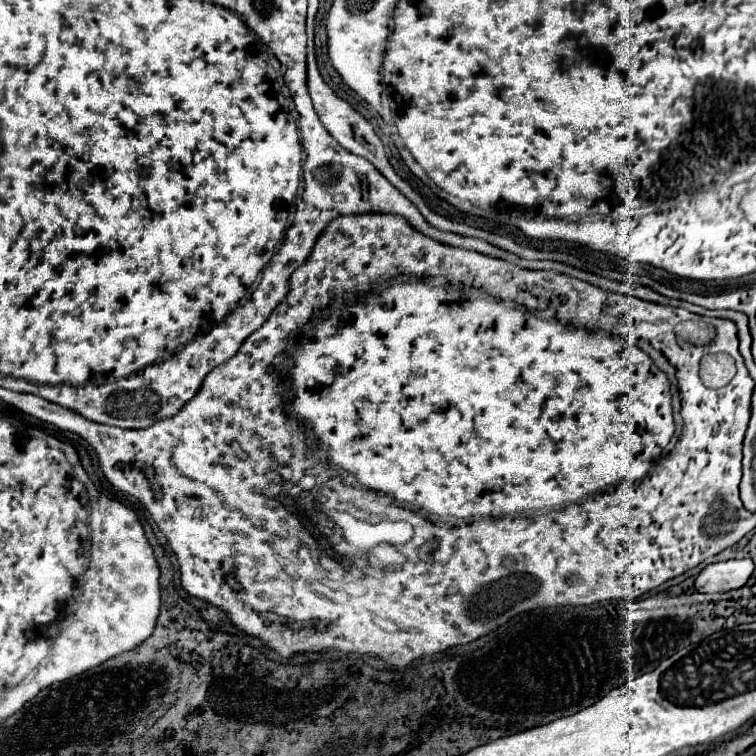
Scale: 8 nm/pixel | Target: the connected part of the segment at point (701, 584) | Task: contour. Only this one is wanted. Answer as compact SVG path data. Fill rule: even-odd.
M731 558L725 562L707 564L695 578L699 592L727 592L743 586L753 574L751 558Z

